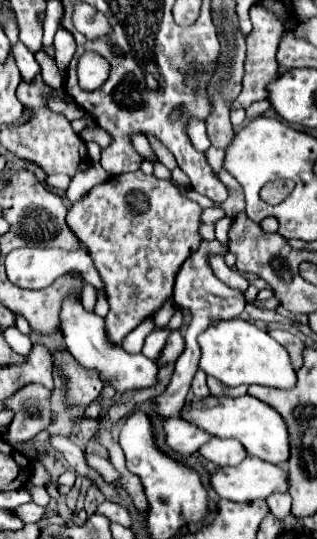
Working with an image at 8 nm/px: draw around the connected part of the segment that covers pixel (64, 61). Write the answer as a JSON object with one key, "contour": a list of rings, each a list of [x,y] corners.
{"contour":[[[59,28],[57,34],[55,34],[55,42],[53,44],[55,44],[55,62],[57,62],[57,68],[61,72],[65,72],[67,66],[69,66],[69,62],[71,62],[71,58],[73,58],[73,54],[75,54],[75,48],[77,48],[75,38],[73,38],[73,34],[69,30]]]}

